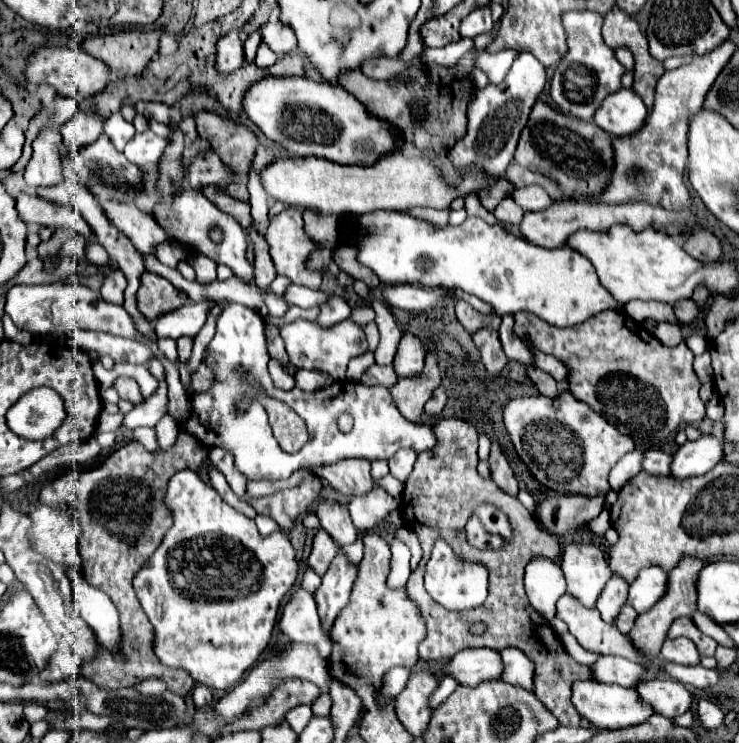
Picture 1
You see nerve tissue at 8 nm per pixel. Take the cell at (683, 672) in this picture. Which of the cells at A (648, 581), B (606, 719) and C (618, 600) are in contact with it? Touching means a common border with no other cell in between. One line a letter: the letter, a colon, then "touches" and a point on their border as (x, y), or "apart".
A: apart
B: apart
C: apart

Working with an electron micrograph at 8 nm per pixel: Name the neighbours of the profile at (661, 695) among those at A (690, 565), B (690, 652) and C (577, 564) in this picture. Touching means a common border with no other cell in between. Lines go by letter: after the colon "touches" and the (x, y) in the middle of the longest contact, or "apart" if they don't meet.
A: touches (651, 679)
B: apart
C: apart

